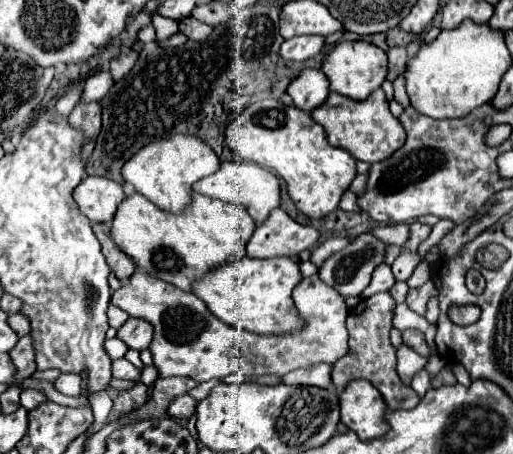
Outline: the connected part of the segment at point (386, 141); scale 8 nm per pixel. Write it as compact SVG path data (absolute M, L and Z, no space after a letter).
M381 88L361 102L339 96L337 92L331 92L329 102L325 102L321 110L313 110L311 116L317 124L325 128L327 140L331 146L343 148L355 160L363 160L367 164L375 164L389 158L395 150L399 150L405 144L405 130L401 122L391 114L385 92Z

